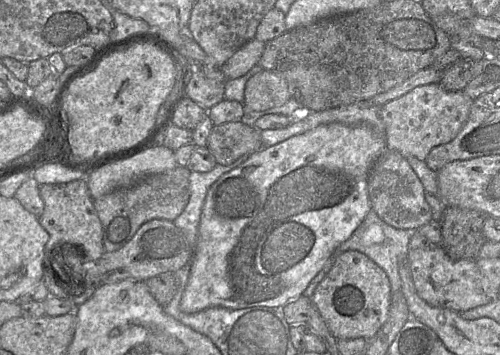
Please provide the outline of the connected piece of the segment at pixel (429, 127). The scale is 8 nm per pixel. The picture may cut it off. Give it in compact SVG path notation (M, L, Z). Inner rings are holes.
M440 84L418 86L405 95L381 107L381 118L385 125L387 150L400 153L404 158L413 156L425 161L430 151L439 145L452 141L465 125L474 100L462 91L447 91Z

